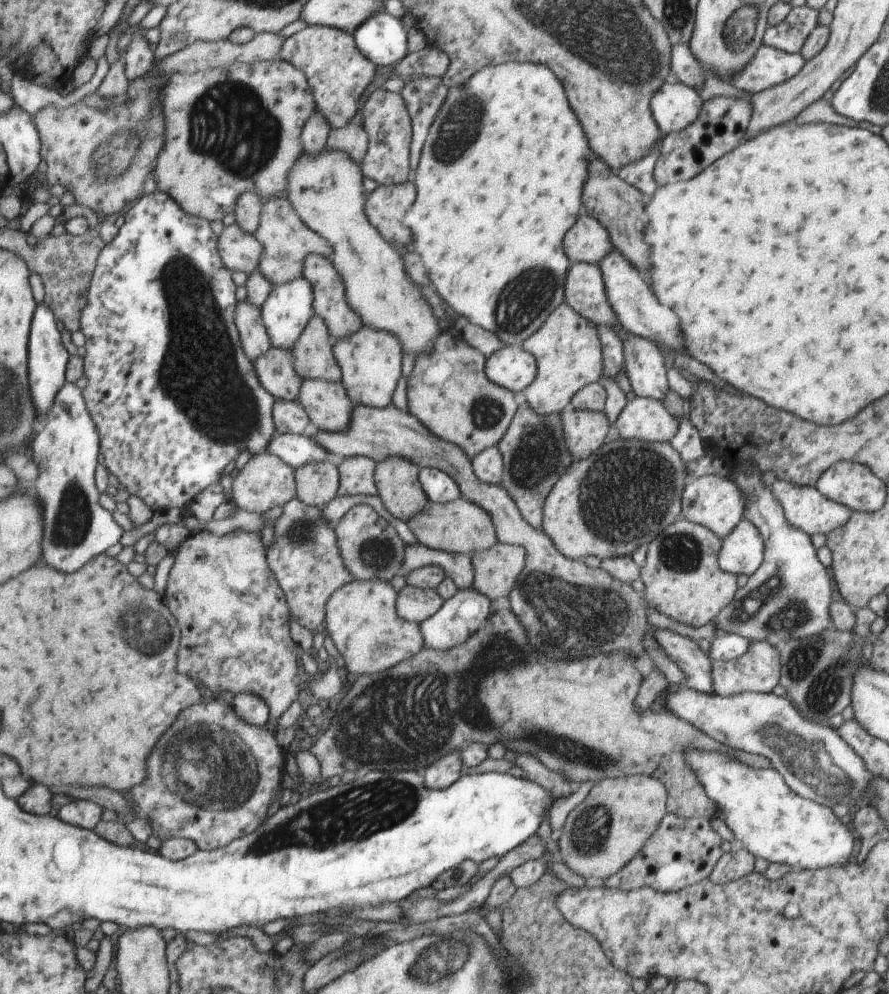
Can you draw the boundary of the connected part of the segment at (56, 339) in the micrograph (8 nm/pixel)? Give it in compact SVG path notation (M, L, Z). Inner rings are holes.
M41 302L41 304L39 304L36 313L34 314L34 319L32 320L28 360L28 365L30 368L29 380L32 400L36 404L36 413L38 414L39 418L42 418L42 423L38 423L39 425L43 425L46 422L53 403L56 401L56 396L68 383L68 364L72 355L70 350L65 350L65 344L63 344L63 340L61 340L61 332L59 332L59 328L57 328L57 320L58 318L55 312L53 312L53 308L49 307L45 302Z

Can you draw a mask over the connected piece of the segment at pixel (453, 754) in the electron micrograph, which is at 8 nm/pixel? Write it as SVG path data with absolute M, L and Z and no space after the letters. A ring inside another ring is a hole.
M456 750L447 751L423 770L424 786L433 790L447 788L461 776L461 766L460 754Z

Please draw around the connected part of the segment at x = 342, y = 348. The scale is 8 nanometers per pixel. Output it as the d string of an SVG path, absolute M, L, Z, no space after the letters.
M362 324L351 337L335 341L336 359L342 368L342 381L352 402L357 405L384 408L391 400L393 388L401 376L401 343L389 331Z

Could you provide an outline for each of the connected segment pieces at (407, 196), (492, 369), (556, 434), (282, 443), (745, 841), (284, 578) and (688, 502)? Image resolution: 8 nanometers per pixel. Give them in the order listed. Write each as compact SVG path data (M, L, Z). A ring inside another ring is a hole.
M412 182L379 185L364 200L368 221L390 243L405 246L411 242L411 238L405 238L409 232L403 226L403 218L415 200L415 188Z
M505 345L487 357L484 373L497 386L520 394L536 377L536 359L522 346Z
M524 402L516 409L511 424L496 446L503 458L499 486L504 487L515 500L521 518L524 518L529 526L541 530L543 504L564 470L573 461L568 451L567 439L564 437L560 413L538 415Z
M278 433L266 452L277 455L296 470L315 461L325 461L328 453L313 439L295 433Z
M685 749L684 760L699 779L707 798L716 804L717 815L733 833L735 845L749 851L749 854L768 860L769 864L786 864L794 870L828 868L831 864L841 864L849 854L853 838L849 830L833 816L827 804L815 804L815 801L796 795L771 766L758 769L725 753L703 749Z
M295 498L283 506L282 515L274 524L274 537L268 549L268 561L272 571L276 574L280 587L285 591L288 605L292 613L290 618L307 628L310 632L324 631L326 623L327 604L332 594L348 585L354 579L352 572L345 564L338 534L333 526L320 511L321 507L308 505L305 501Z
M703 475L687 481L681 496L681 516L708 527L720 540L723 540L743 520L742 494L736 483L728 476Z

